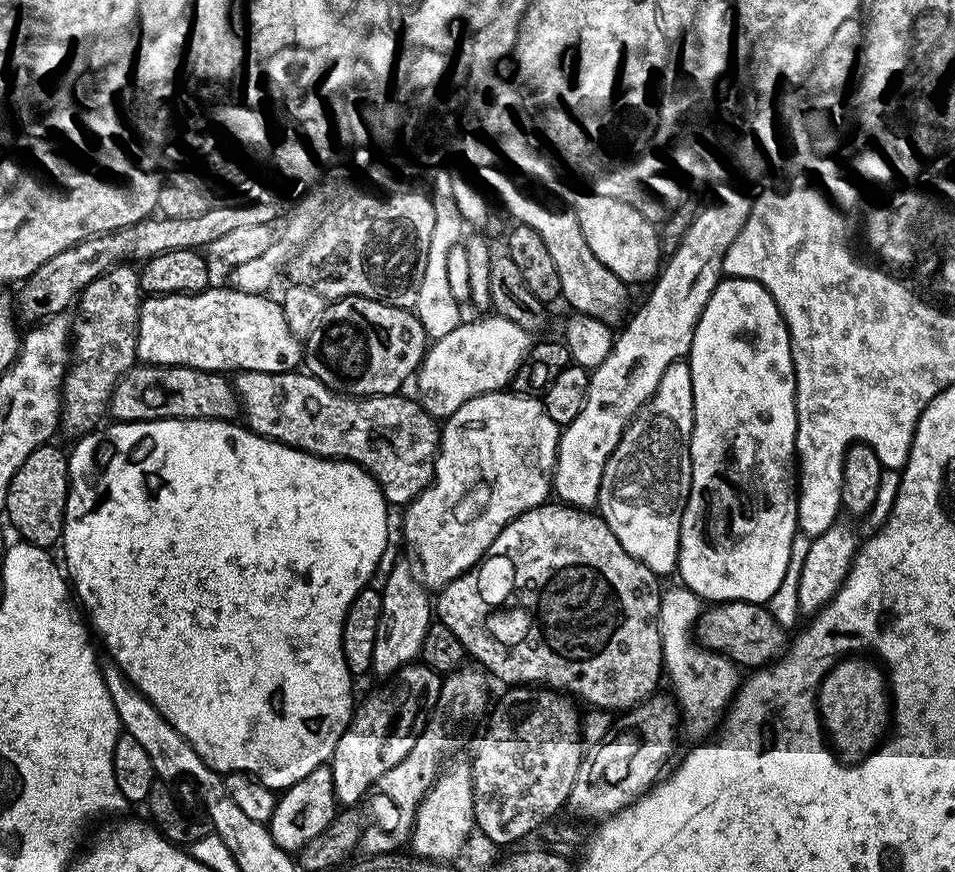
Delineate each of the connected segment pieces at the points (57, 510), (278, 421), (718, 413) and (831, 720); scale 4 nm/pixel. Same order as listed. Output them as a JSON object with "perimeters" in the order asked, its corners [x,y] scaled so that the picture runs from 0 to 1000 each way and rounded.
{"perimeters":[[[[51,507],[40,511],[19,534],[10,557],[6,562],[6,576],[3,586],[8,586],[8,596],[17,604],[17,610],[26,624],[53,630],[54,624],[62,625],[67,614],[67,591],[71,570],[71,518],[58,514]]],[[[311,424],[308,427],[292,427],[291,429],[279,429],[277,427],[248,427],[245,431],[245,444],[247,454],[251,458],[254,481],[258,483],[259,490],[265,495],[269,495],[272,500],[277,500],[281,505],[290,505],[293,509],[303,509],[305,514],[311,514],[317,518],[324,518],[330,523],[340,523],[342,528],[369,528],[375,534],[379,534],[392,548],[392,553],[396,553],[396,557],[400,562],[402,572],[407,579],[426,580],[430,578],[434,571],[438,571],[438,567],[442,567],[442,562],[446,562],[452,554],[452,546],[457,541],[457,522],[461,515],[461,492],[458,478],[451,477],[442,464],[439,458],[431,459],[424,452],[416,452],[413,454],[359,454],[356,450],[352,450],[349,445],[343,445],[337,438],[333,438],[333,433],[324,431],[321,425]]],[[[772,317],[755,320],[743,346],[733,361],[727,378],[725,401],[718,409],[727,438],[727,489],[725,490],[725,556],[712,600],[712,630],[708,641],[711,669],[733,685],[734,689],[761,690],[780,688],[793,695],[803,694],[804,687],[816,677],[825,661],[825,646],[829,642],[829,623],[836,616],[834,571],[831,563],[831,529],[834,528],[834,430],[829,419],[829,403],[825,376],[807,337],[788,321]]],[[[884,755],[876,759],[863,774],[857,795],[859,829],[863,831],[863,838],[872,859],[888,874],[899,874],[917,861],[919,854],[927,847],[926,834],[929,836],[932,830],[932,798],[928,792],[927,772],[912,756],[911,758],[901,756],[905,755]]]]}

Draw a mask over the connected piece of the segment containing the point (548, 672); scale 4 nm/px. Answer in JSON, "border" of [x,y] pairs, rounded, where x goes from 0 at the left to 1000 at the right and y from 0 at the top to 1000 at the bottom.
{"border":[[[571,576],[562,583],[556,583],[548,587],[542,594],[538,594],[517,617],[517,622],[511,627],[511,634],[507,636],[501,650],[493,651],[480,663],[475,663],[466,674],[460,675],[454,683],[454,706],[462,716],[466,716],[471,722],[475,722],[475,732],[484,736],[487,749],[494,752],[499,763],[508,772],[520,775],[529,780],[532,787],[569,787],[575,791],[581,791],[587,796],[594,796],[604,804],[613,803],[624,812],[634,812],[637,817],[652,818],[659,812],[671,807],[680,798],[688,792],[687,783],[693,780],[695,765],[695,751],[693,750],[693,736],[691,735],[691,686],[692,671],[686,661],[672,644],[668,644],[655,631],[651,631],[651,622],[643,617],[639,603],[623,586],[597,583],[585,576]]]}

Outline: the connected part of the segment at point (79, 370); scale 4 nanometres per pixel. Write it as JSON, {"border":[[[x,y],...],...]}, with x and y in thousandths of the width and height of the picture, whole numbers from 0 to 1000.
{"border":[[[123,302],[103,319],[98,319],[82,339],[84,362],[88,367],[80,367],[77,372],[77,393],[73,404],[77,412],[74,414],[71,430],[67,432],[65,451],[65,486],[79,498],[91,498],[106,485],[104,484],[113,472],[113,458],[121,446],[123,438],[132,430],[135,422],[143,416],[142,412],[142,370],[147,368],[147,350],[149,331],[146,311],[137,302]]]}

